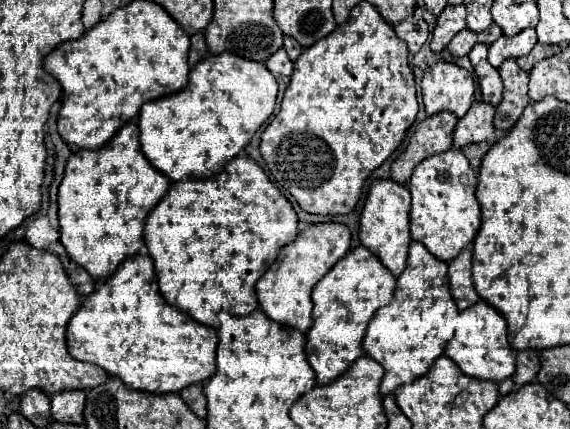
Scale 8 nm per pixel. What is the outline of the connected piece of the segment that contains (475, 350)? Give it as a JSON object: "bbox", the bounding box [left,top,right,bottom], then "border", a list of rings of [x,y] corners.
{"bbox":[444,300,516,382],"border":[[[480,300],[476,306],[470,306],[468,310],[458,309],[458,320],[456,320],[456,334],[452,342],[448,342],[444,354],[452,358],[458,368],[480,380],[492,380],[502,382],[504,378],[514,374],[516,368],[516,352],[510,348],[508,334],[506,334],[506,320],[500,316],[498,310],[488,306],[488,302]]]}

